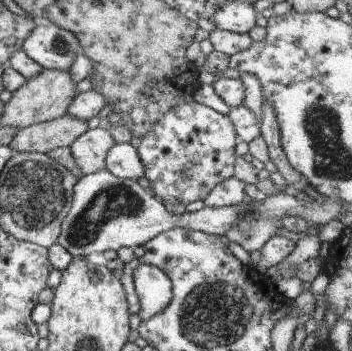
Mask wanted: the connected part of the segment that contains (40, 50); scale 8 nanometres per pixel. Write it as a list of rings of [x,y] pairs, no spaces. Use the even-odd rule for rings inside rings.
[[[58,25],[37,26],[26,36],[23,51],[44,69],[69,72],[75,58],[81,53],[77,36]]]

